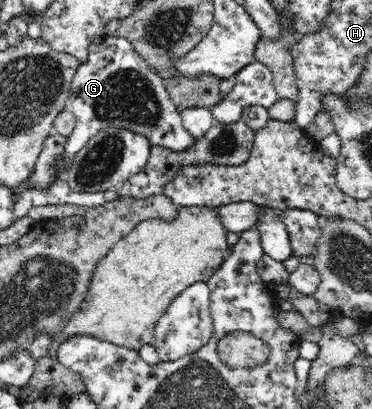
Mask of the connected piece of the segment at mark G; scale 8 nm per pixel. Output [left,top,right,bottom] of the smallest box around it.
[57,33,195,171]

